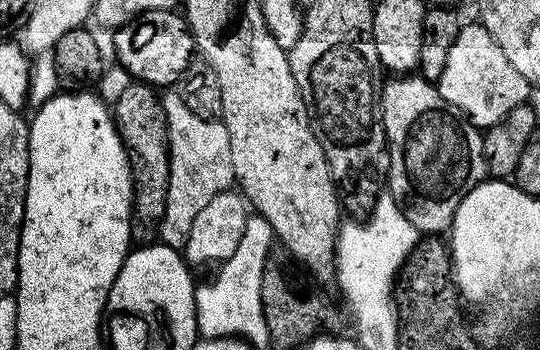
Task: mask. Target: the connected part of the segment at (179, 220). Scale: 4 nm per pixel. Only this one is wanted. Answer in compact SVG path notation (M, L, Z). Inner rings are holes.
M169 93L161 99L169 129L169 182L167 204L158 235L162 245L181 250L200 209L219 192L230 189L236 178L231 164L231 136L224 121L197 116L187 106L181 93Z

